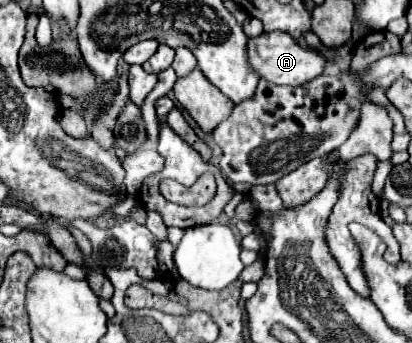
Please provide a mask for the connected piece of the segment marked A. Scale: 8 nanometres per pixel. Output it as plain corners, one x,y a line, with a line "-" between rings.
273,31
273,33
261,33
259,37
251,37
247,43
247,53
249,53
249,67
259,73
261,79
275,83
275,85
303,85
317,75
323,73
325,67
325,57
301,47
289,33
283,31

